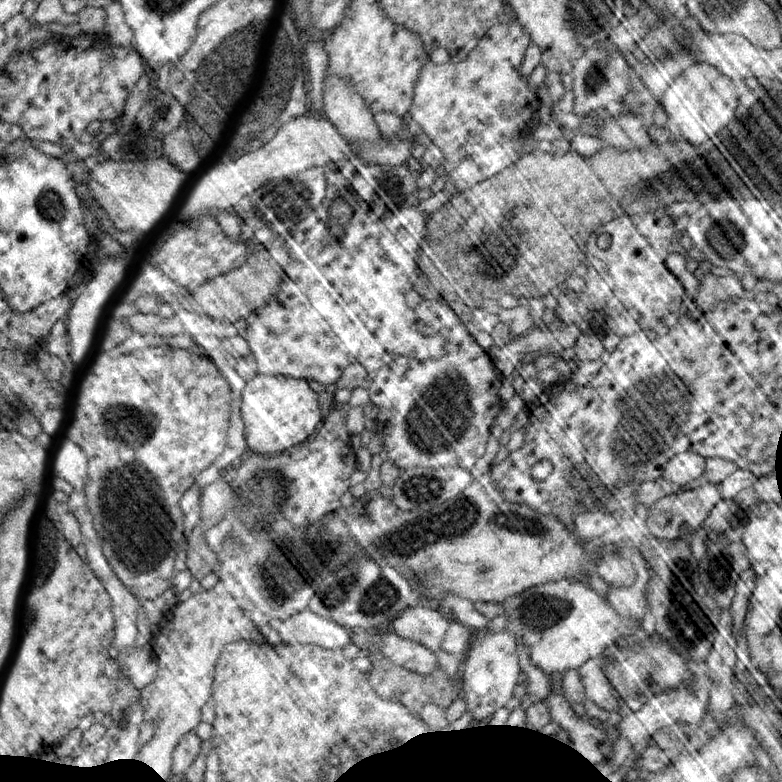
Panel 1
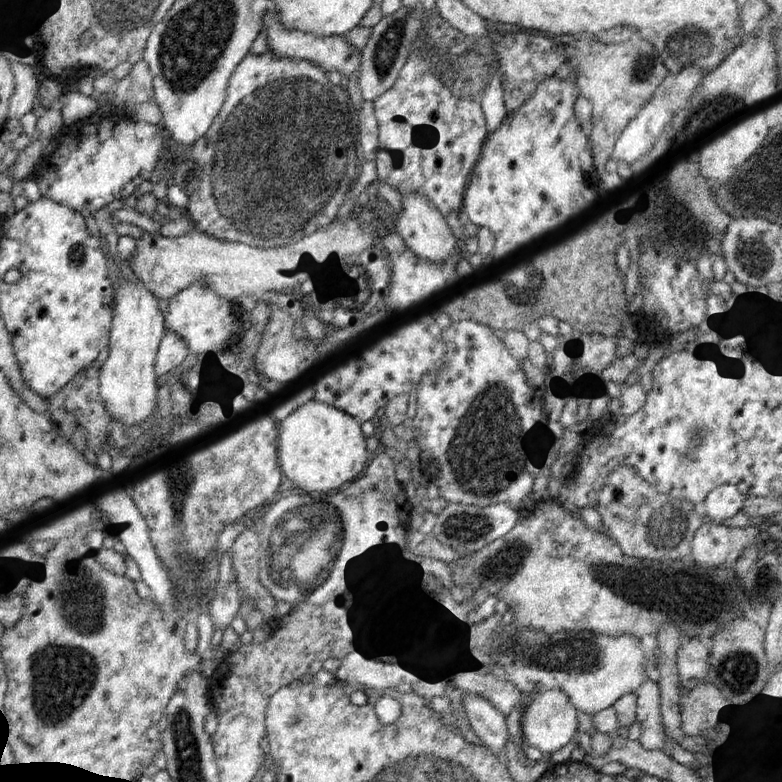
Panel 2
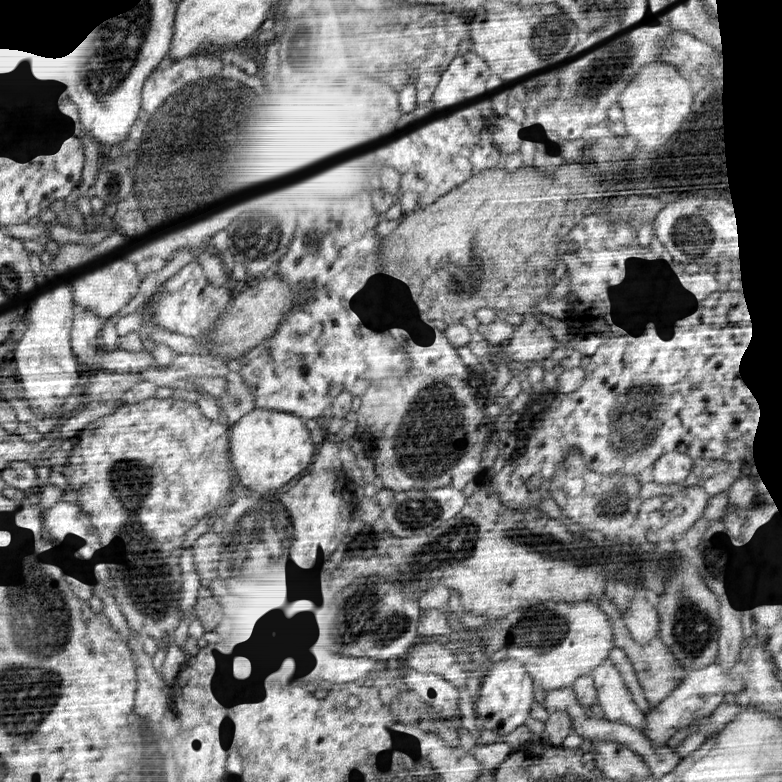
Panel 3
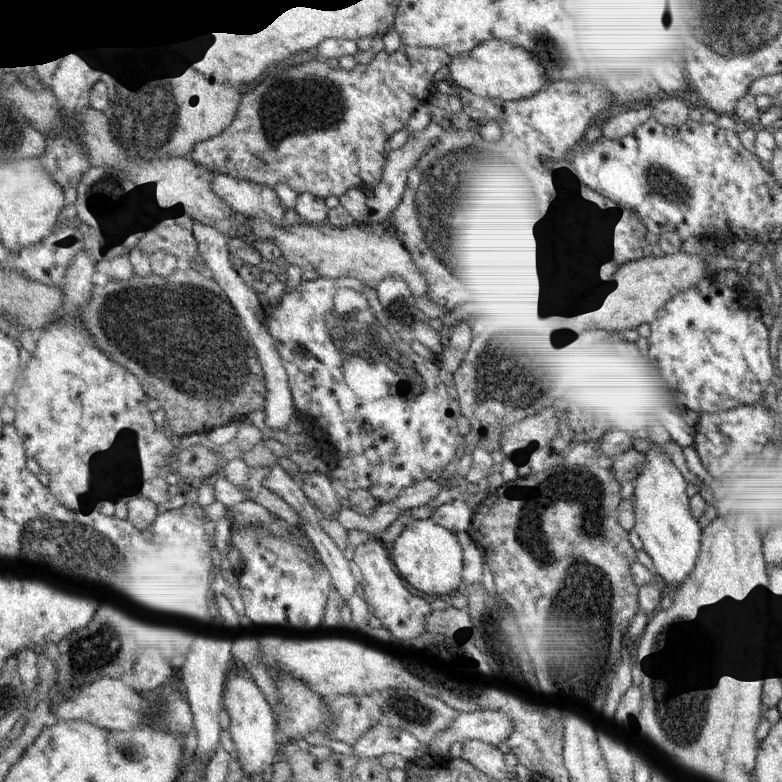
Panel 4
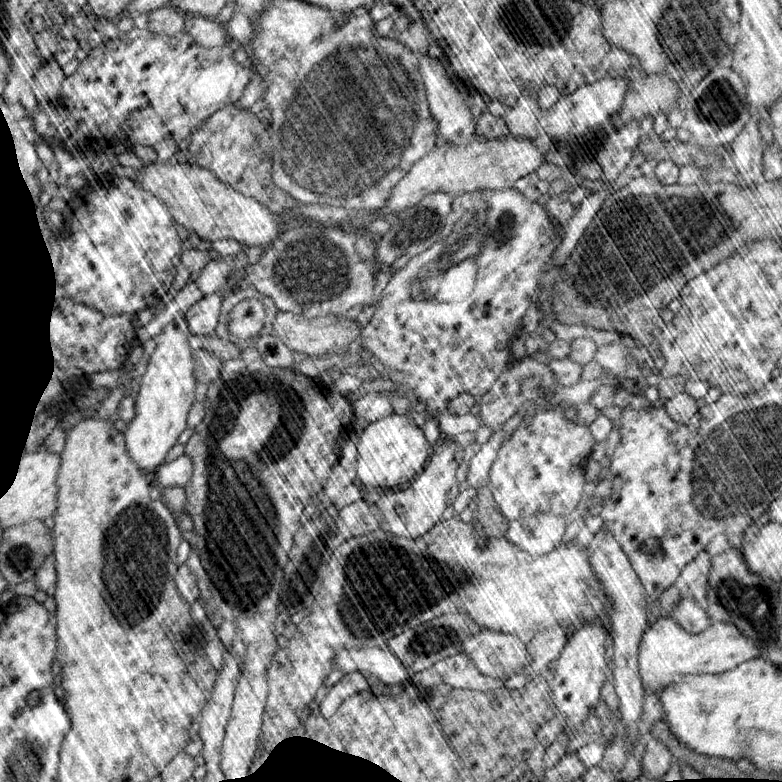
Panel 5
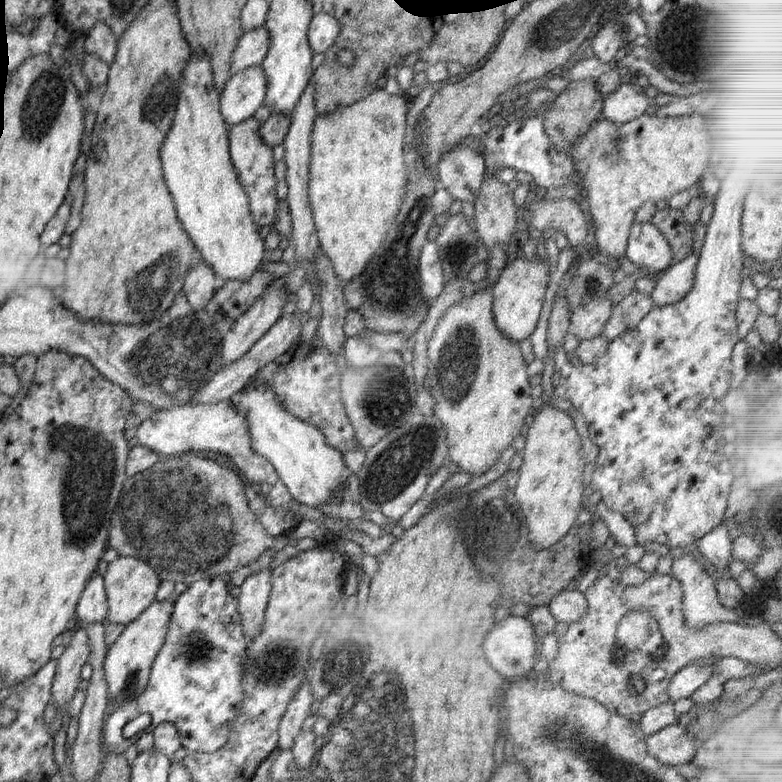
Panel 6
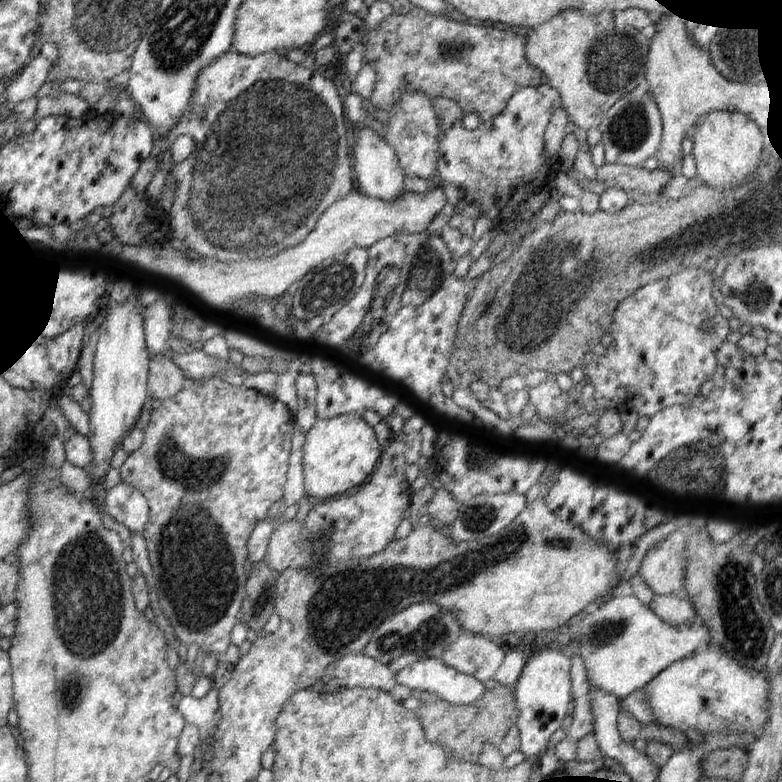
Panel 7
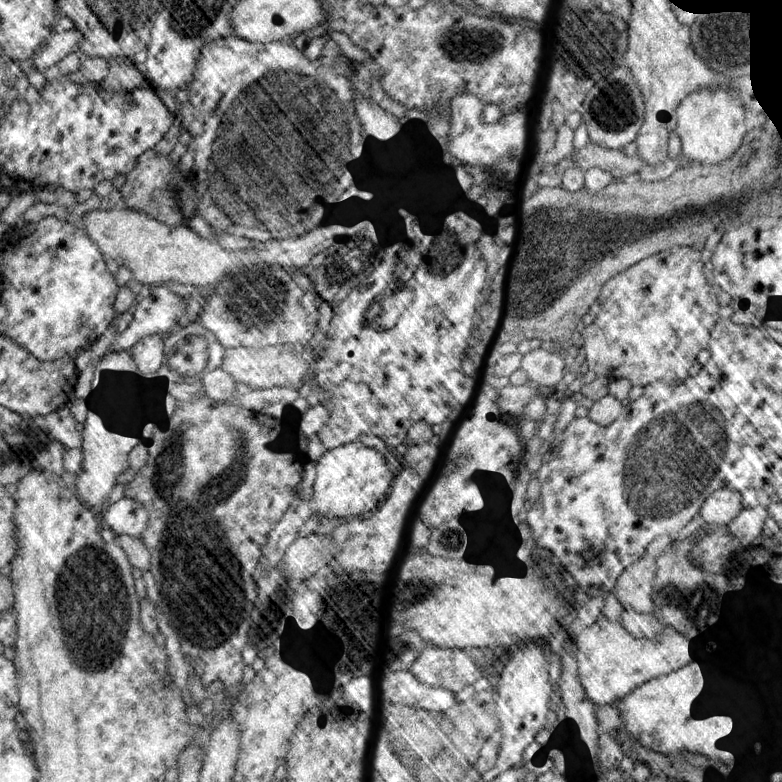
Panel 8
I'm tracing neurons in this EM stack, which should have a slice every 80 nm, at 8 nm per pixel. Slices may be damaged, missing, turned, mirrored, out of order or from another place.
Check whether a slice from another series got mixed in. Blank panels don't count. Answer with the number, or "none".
6

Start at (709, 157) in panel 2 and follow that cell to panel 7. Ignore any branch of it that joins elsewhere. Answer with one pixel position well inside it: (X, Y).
(728, 146)

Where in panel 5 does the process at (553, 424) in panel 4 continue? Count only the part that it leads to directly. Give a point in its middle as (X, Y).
(315, 337)

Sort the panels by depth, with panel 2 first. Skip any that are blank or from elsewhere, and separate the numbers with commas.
2, 3, 1, 7, 8, 5, 4

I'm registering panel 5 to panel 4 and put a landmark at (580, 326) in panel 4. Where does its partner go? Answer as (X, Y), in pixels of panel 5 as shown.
(246, 231)

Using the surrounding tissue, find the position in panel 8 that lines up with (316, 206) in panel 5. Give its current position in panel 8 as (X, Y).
(250, 240)

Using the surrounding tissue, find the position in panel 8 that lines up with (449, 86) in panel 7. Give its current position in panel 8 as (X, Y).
(471, 79)

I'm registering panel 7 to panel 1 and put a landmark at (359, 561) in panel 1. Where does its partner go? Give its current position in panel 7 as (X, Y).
(416, 597)

